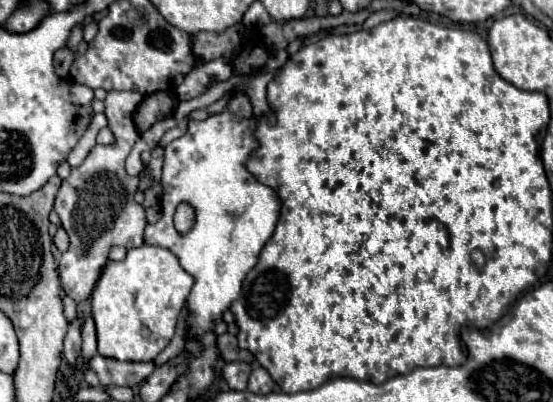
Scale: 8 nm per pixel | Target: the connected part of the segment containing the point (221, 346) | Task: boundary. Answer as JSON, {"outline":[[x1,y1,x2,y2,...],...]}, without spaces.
{"outline":[[222,334,222,336,218,338,218,350,220,350,220,356,222,356,226,362,234,362,234,360,252,362,250,352,240,350,240,348,238,348,238,342,236,342,236,336,232,336,232,334]]}

